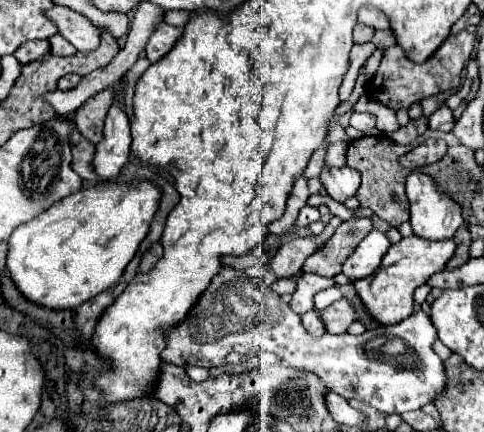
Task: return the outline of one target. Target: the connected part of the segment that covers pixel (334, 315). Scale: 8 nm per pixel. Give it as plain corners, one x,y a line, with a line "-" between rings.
339,299
333,305
329,305
325,311
321,311
323,321
327,323
327,333
345,333
353,321
359,319
353,303
347,299

